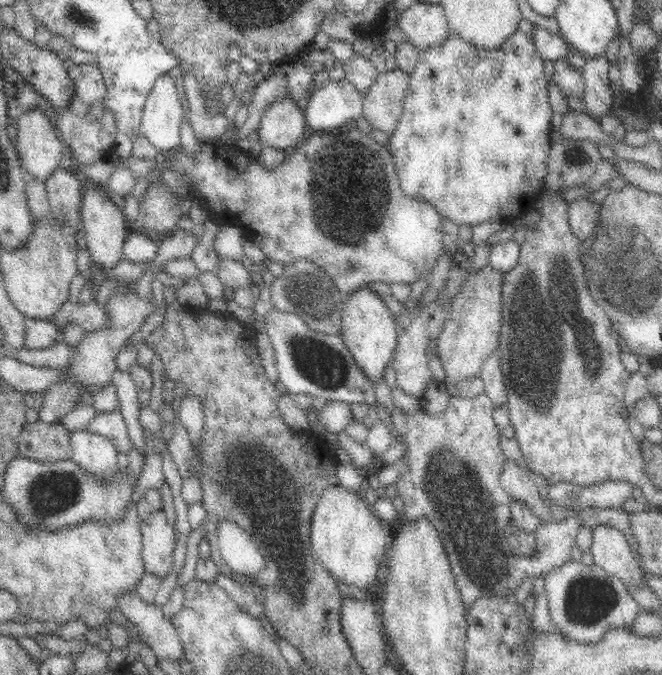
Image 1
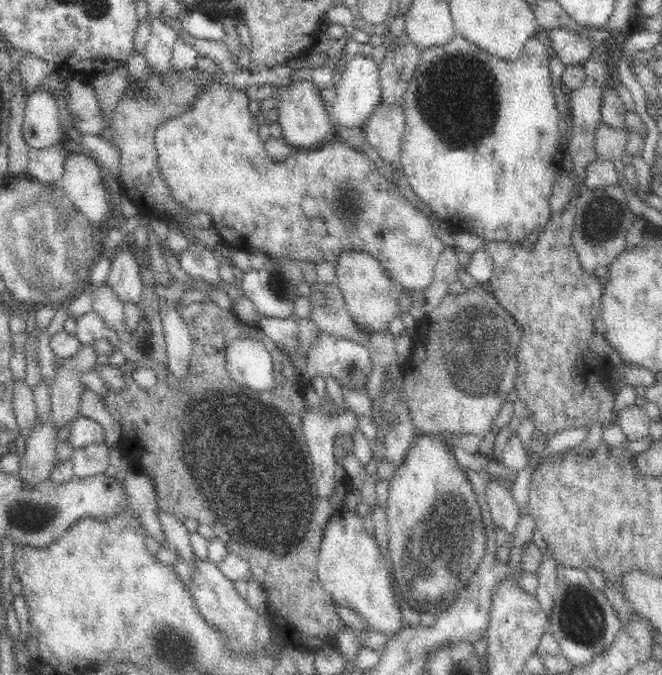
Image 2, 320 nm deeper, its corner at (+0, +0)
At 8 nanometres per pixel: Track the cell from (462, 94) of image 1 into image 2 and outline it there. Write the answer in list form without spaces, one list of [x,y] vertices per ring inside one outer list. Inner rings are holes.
[[[458,33],[442,46],[422,50],[420,62],[404,93],[402,109],[405,131],[401,140],[401,165],[411,190],[424,204],[430,206],[433,214],[450,222],[457,232],[475,234],[488,242],[507,242],[521,247],[530,234],[536,232],[540,236],[546,230],[546,225],[554,214],[549,203],[552,186],[566,164],[565,143],[562,132],[558,129],[559,112],[554,101],[556,96],[549,66],[548,49],[535,36],[526,42],[522,54],[513,61],[502,60],[480,50]]]

